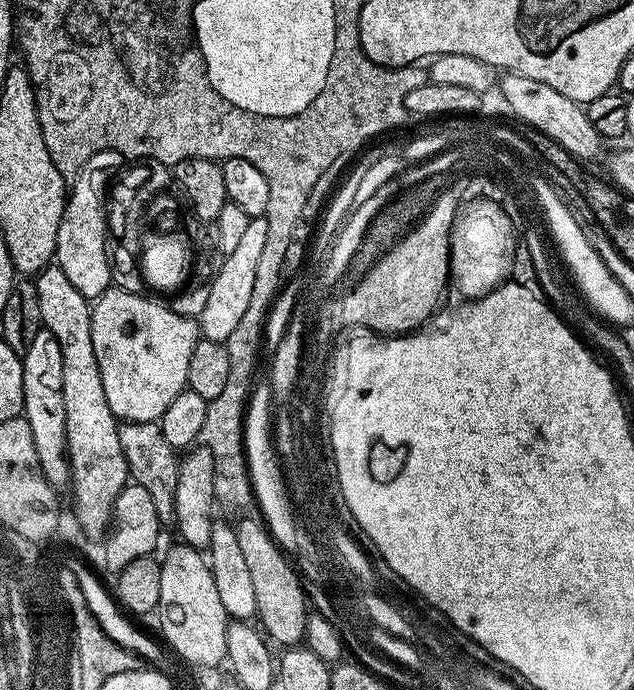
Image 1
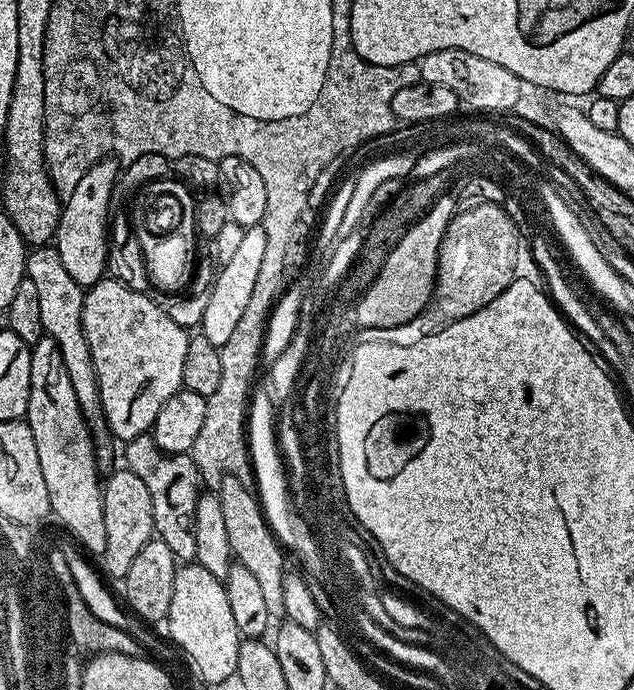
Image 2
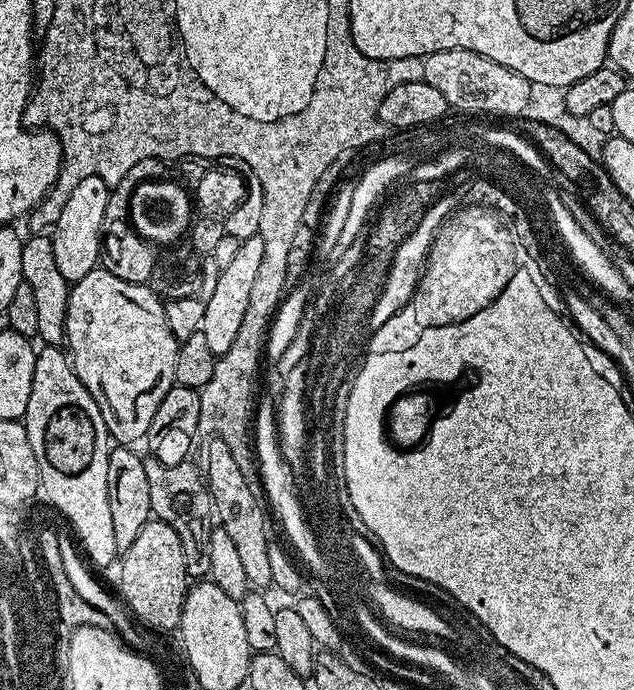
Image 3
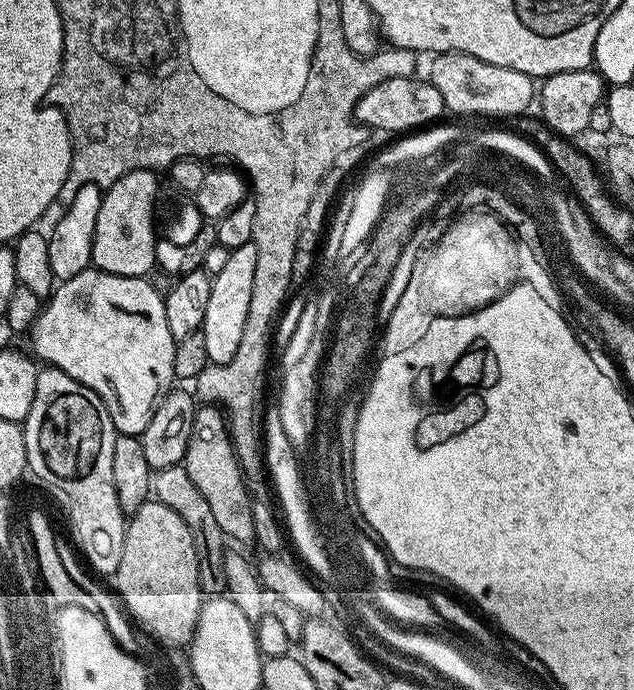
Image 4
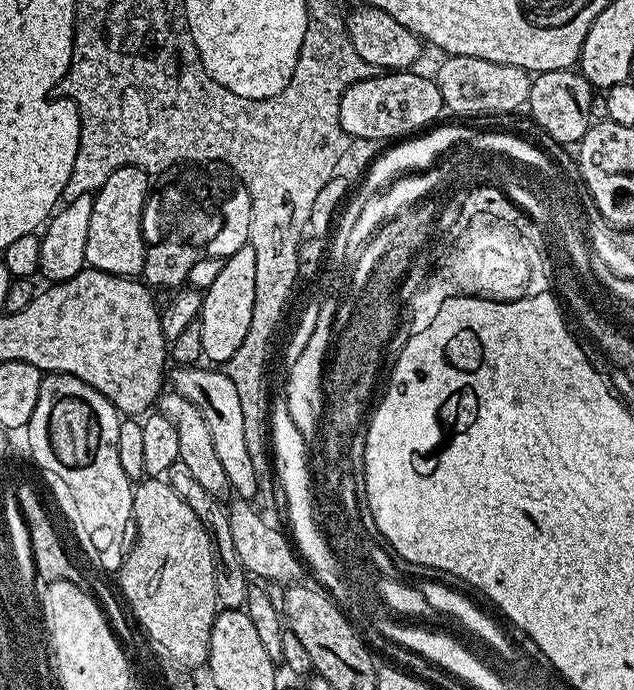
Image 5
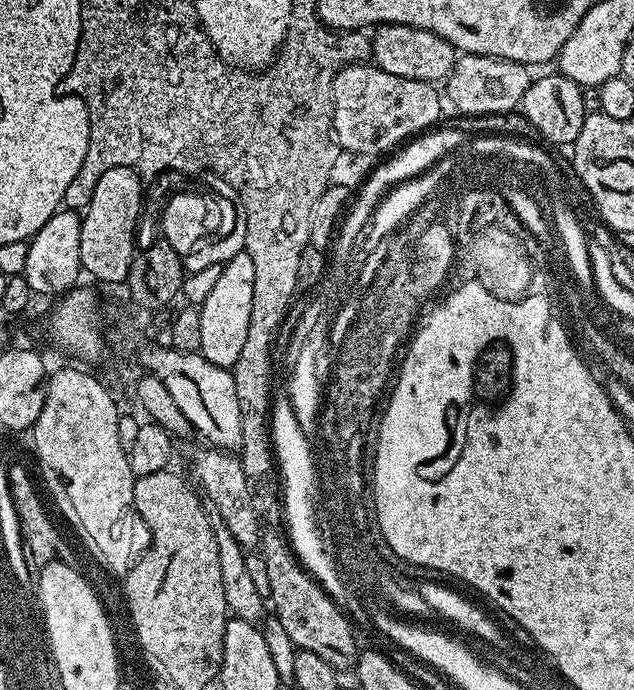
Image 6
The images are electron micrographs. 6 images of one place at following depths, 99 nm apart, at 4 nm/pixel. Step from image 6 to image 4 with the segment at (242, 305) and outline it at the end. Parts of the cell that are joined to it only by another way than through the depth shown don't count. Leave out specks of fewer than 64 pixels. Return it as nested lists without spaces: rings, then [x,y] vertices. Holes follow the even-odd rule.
[[[251,243],[231,249],[226,266],[212,277],[210,303],[206,305],[203,333],[206,338],[206,354],[213,365],[228,364],[242,342],[242,330],[246,326],[246,310],[250,310],[250,289],[254,287],[254,265],[258,262],[258,250]]]

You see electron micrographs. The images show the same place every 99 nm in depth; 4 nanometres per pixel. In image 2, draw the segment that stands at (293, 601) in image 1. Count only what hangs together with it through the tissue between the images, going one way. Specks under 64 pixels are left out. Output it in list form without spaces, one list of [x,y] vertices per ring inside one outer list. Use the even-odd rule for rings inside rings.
[[[224,476],[218,489],[218,497],[222,506],[223,517],[226,518],[226,531],[229,544],[232,547],[233,557],[246,566],[246,570],[251,570],[254,578],[259,582],[266,601],[266,610],[274,618],[284,616],[284,606],[282,604],[282,582],[286,565],[284,565],[285,549],[281,541],[276,540],[272,533],[272,528],[268,525],[268,520],[264,517],[264,512],[260,509],[260,504],[256,501],[255,491],[252,488],[242,486],[238,478]]]

